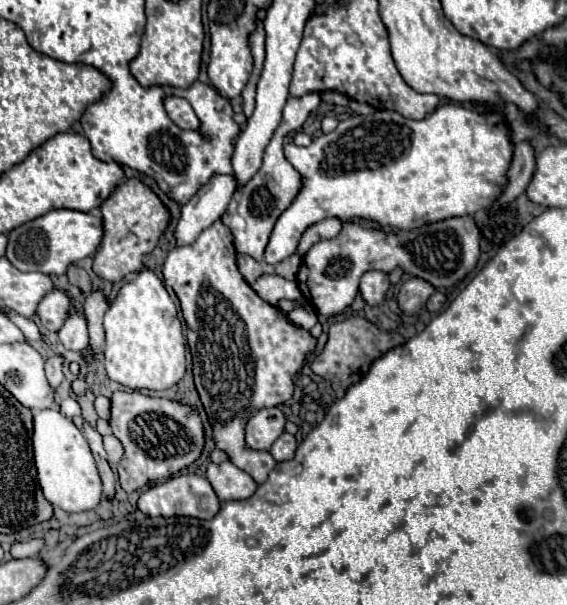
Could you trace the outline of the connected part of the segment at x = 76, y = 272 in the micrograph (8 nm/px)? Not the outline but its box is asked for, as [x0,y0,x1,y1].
[67,266,91,294]

